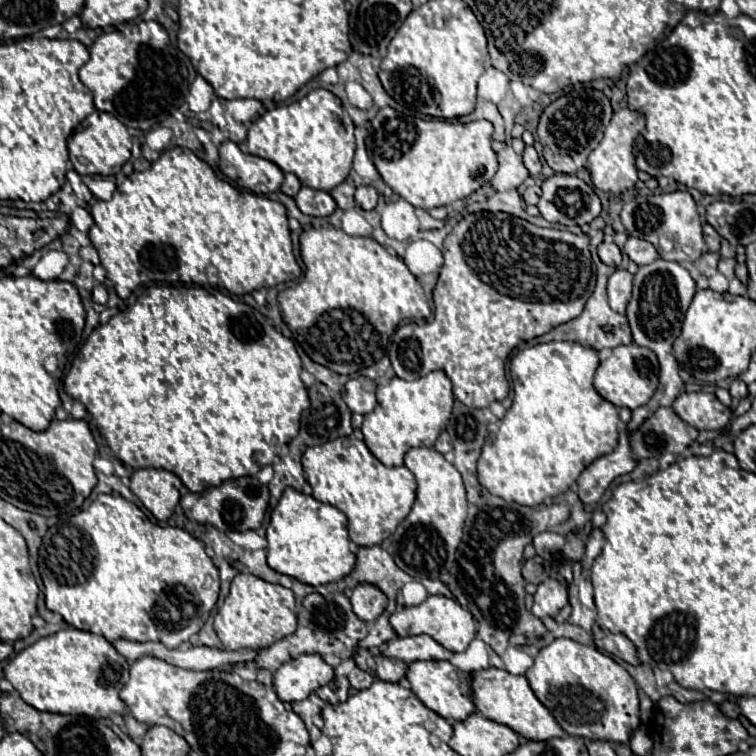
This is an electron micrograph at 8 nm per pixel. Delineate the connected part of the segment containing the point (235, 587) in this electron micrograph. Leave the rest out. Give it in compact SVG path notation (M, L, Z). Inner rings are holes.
M238 574L232 580L230 594L214 618L214 630L224 650L262 650L294 634L296 628L296 606L292 590L270 584L254 574Z

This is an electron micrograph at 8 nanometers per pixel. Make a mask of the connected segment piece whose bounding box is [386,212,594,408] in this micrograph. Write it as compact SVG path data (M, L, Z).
M476 212L476 214L468 214L466 218L462 218L454 228L452 232L446 236L444 240L444 266L440 268L440 276L438 276L438 284L434 288L434 320L430 324L424 324L424 326L400 326L390 344L386 346L386 354L392 362L392 368L396 372L398 378L402 380L416 380L416 378L422 378L426 376L430 370L442 370L446 372L446 376L450 378L450 382L454 384L454 396L466 404L468 408L488 408L492 402L502 402L506 396L508 396L508 380L506 380L506 374L504 374L504 362L508 358L508 354L520 344L520 342L526 342L526 340L532 340L536 336L542 336L546 332L550 332L552 328L564 324L564 322L570 322L572 318L580 316L588 296L592 294L594 290L594 280L592 280L592 258L590 258L590 250L588 250L588 244L590 244L590 238L586 234L572 234L572 232L566 232L566 230L554 230L554 228L538 228L522 218L516 218L516 216L510 216L510 214L504 214L504 212Z

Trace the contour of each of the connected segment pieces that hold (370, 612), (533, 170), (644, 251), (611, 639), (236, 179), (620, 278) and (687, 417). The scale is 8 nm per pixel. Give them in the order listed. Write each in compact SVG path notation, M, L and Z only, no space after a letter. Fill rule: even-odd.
M358 584L350 598L354 614L364 622L374 622L386 610L386 596L372 584Z
M526 146L526 148L524 148L522 160L524 160L524 166L526 166L526 170L528 170L532 176L540 174L540 170L542 170L542 164L540 164L540 158L538 158L538 152L534 150L534 146Z
M628 236L626 244L624 244L624 252L626 252L628 258L630 258L632 262L636 262L638 266L650 264L650 262L654 262L654 260L658 258L656 248L654 248L650 242L640 240L640 238L636 238L636 236Z
M598 630L594 634L594 640L596 640L596 646L606 650L608 654L616 656L616 658L622 658L624 662L632 664L632 666L638 666L640 660L638 660L638 650L634 648L634 644L622 636L622 634L612 634L612 632L606 632L606 630Z
M222 142L220 148L220 170L232 180L238 188L250 190L254 194L270 194L276 192L284 180L284 172L270 160L260 156L244 154L238 144Z
M622 268L614 270L614 274L608 278L608 298L612 310L624 314L626 304L630 300L630 292L632 292L632 274Z
M682 392L672 408L686 424L698 430L720 430L734 416L712 392Z

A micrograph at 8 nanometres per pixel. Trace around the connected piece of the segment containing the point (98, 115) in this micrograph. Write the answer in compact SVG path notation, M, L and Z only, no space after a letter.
M94 112L82 124L76 126L68 138L68 152L74 170L82 176L114 176L130 160L130 134L126 126L108 112Z

